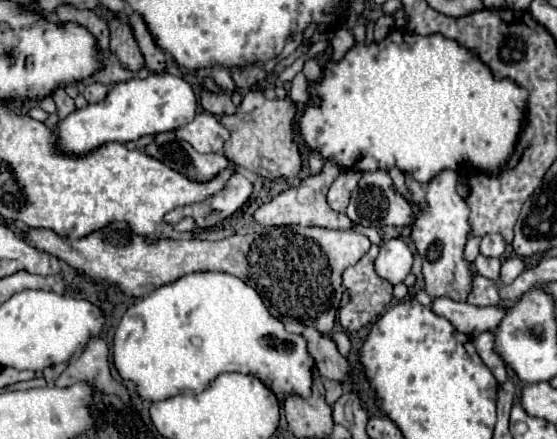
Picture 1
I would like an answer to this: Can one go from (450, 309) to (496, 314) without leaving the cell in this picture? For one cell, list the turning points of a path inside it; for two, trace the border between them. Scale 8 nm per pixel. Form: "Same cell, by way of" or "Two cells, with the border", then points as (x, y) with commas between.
Same cell, by way of (467, 310)

